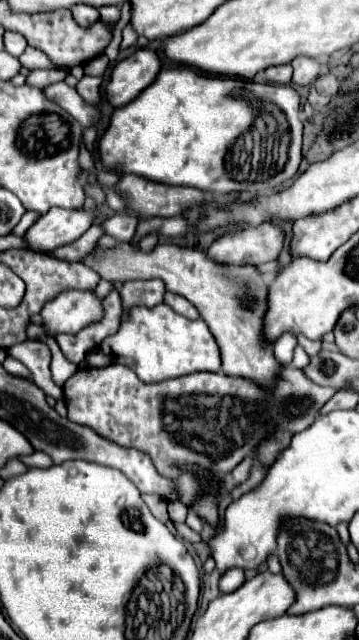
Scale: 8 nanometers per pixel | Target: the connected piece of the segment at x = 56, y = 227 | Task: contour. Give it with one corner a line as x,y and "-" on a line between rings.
50,209
24,233
26,247
36,253
50,253
62,245
76,241
92,225
92,219
94,213
84,209

